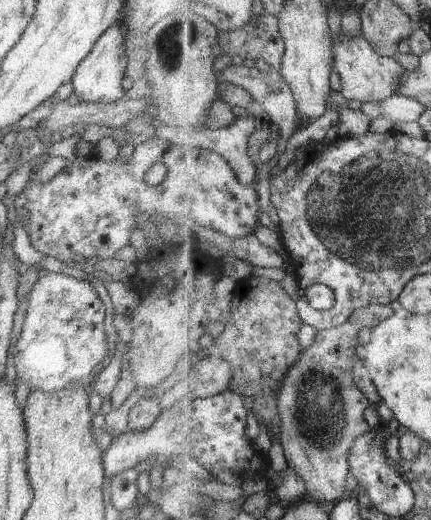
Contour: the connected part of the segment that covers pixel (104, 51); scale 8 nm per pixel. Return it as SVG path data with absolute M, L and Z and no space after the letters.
M122 23L112 25L92 47L90 54L76 69L70 82L72 90L84 103L114 102L125 96L124 88L120 85L127 69L127 52L124 44L124 27Z

